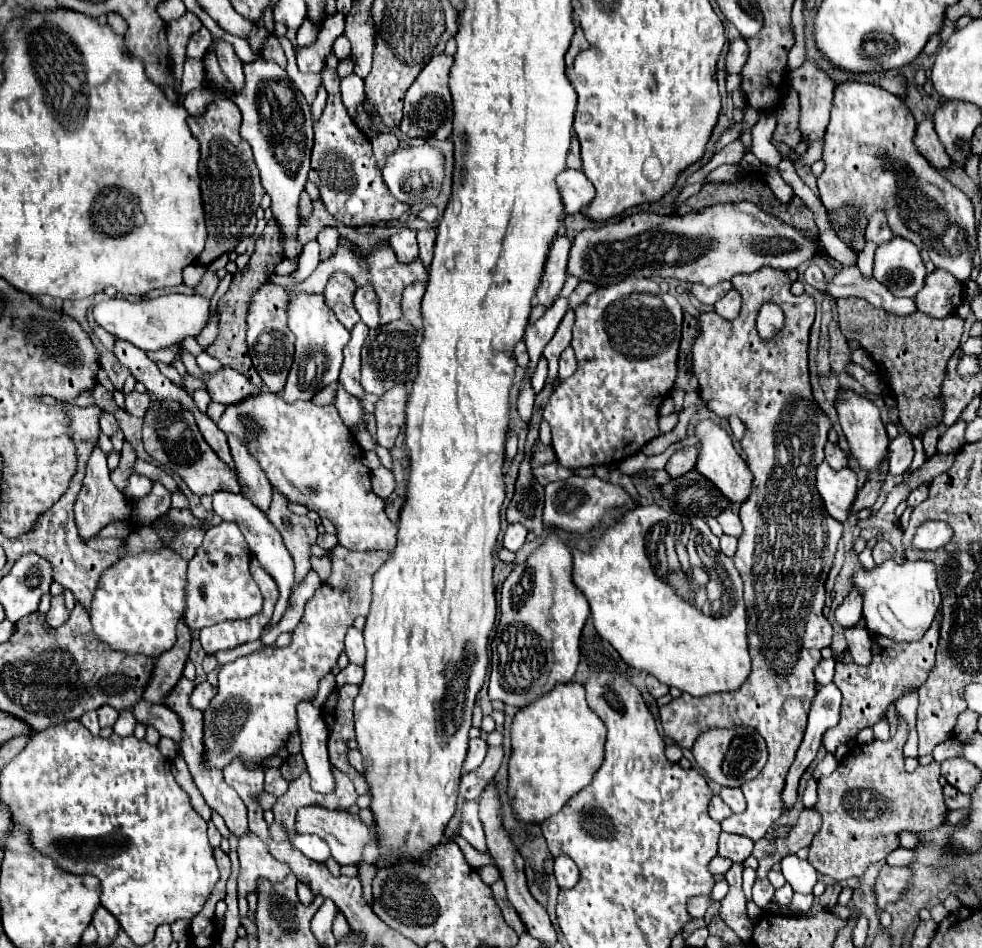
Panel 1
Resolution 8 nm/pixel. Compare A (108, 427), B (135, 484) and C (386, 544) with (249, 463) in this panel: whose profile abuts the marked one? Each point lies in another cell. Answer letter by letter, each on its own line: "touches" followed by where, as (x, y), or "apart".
A: apart
B: apart
C: touches (253, 457)

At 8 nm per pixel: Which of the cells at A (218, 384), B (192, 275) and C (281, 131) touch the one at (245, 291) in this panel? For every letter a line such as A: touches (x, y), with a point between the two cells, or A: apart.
A: touches (242, 374)
B: apart
C: touches (281, 235)

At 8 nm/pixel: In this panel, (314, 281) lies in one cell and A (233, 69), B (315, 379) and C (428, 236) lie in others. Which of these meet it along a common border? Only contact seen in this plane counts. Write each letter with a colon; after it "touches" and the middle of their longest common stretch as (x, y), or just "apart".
A: apart
B: touches (306, 293)
C: touches (422, 262)

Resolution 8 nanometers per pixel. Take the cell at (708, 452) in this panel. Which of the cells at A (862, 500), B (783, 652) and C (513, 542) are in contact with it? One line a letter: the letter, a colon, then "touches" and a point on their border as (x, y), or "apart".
A: apart
B: touches (751, 483)
C: apart

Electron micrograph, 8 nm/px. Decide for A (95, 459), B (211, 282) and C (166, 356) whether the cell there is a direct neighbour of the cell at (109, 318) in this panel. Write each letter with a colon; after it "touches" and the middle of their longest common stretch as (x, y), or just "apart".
A: apart
B: touches (202, 296)
C: touches (164, 347)

